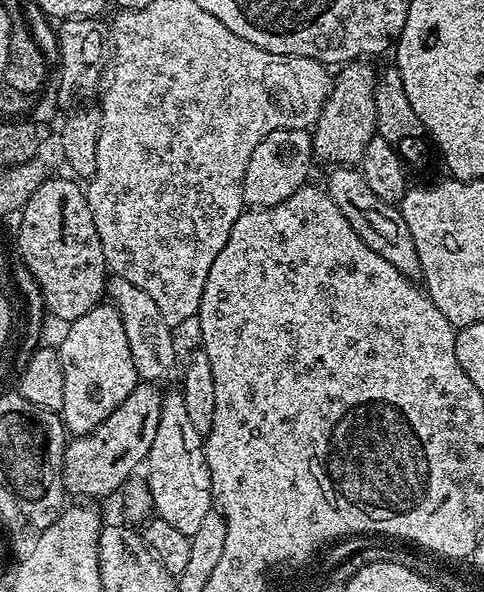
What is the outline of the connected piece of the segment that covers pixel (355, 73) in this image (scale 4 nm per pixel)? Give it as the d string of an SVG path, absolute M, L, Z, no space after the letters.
M365 60L344 63L336 71L329 87L329 95L323 104L323 112L319 120L311 128L313 139L313 157L318 163L340 164L351 166L360 163L367 144L377 133L377 121L375 120L375 84L377 83L378 71L369 67L370 63Z

